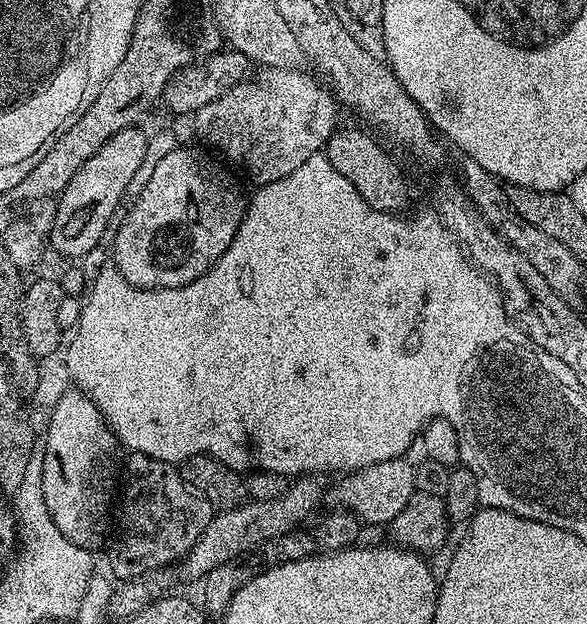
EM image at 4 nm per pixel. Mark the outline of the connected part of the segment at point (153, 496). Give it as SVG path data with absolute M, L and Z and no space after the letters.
M133 452L127 458L124 489L120 492L120 537L116 540L117 548L112 552L111 575L120 582L155 573L160 570L156 568L164 568L175 560L176 563L183 561L184 555L192 549L194 542L198 542L202 530L206 530L214 515L212 505L185 486L173 465L144 456L141 452Z

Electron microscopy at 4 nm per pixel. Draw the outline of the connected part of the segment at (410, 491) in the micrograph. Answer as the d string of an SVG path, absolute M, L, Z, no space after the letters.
M407 459L387 460L378 462L374 466L360 468L356 472L350 472L339 477L340 480L333 488L326 492L326 500L329 500L336 510L351 512L361 525L381 524L387 526L392 523L399 511L410 502L410 498L417 492L415 486L416 469L412 464L407 464Z

